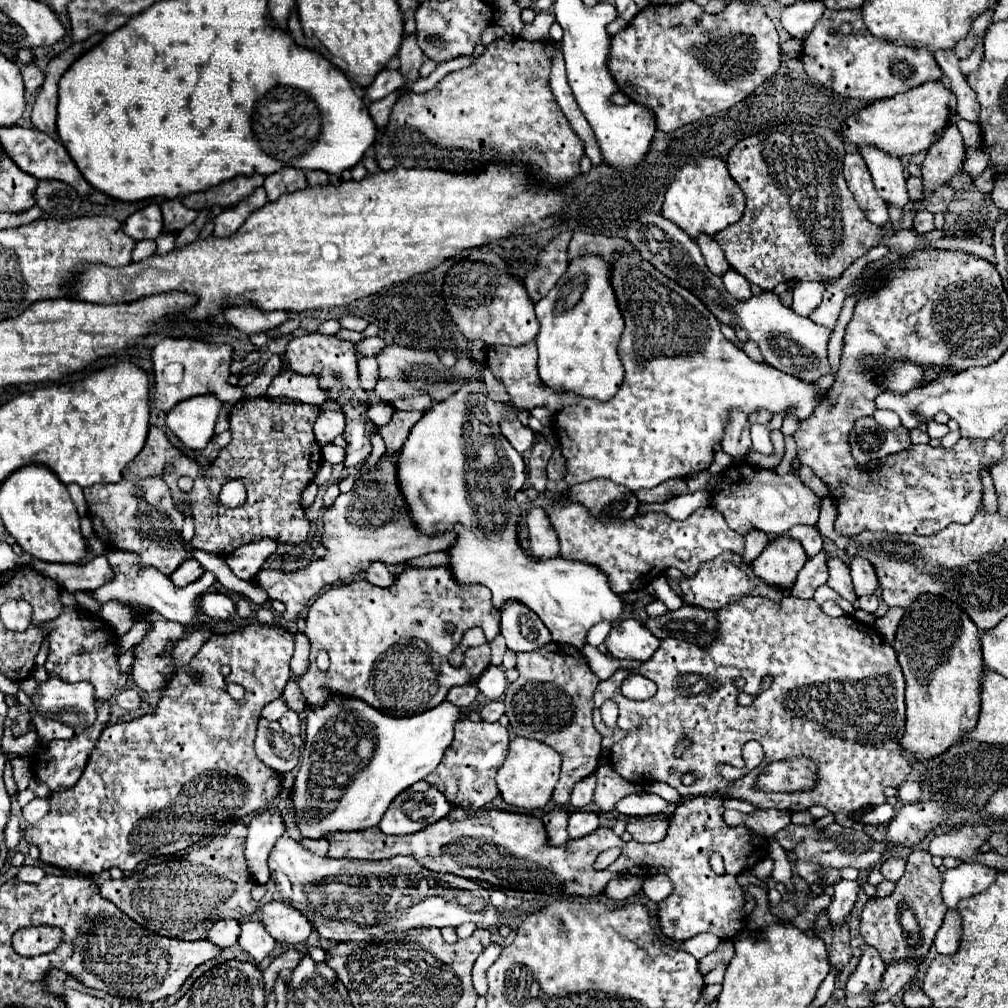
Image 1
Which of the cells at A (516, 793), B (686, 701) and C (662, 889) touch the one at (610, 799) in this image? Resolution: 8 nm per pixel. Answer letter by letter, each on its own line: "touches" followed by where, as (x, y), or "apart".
A: apart
B: touches (623, 777)
C: apart

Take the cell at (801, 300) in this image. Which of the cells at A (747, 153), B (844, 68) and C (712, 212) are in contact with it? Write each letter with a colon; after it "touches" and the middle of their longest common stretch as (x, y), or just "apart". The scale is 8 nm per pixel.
A: touches (808, 280)
B: apart
C: apart

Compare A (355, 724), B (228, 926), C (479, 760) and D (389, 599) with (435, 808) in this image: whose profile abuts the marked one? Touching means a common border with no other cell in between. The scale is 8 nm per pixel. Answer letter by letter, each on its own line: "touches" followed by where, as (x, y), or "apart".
A: touches (396, 798)
B: apart
C: touches (439, 791)
D: apart

